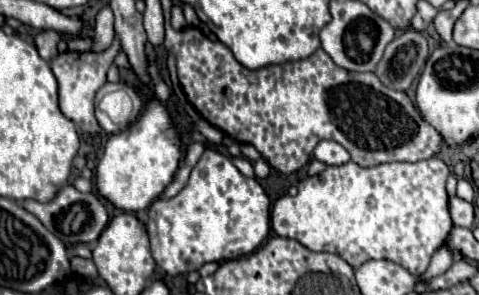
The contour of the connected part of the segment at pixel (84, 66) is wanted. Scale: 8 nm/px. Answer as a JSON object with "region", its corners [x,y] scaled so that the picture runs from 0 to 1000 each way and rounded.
{"region":[[[242,132],[234,146],[234,159],[221,166],[217,180],[159,180],[159,173],[142,173],[142,180],[121,180],[113,200],[104,200],[109,247],[113,247],[117,275],[121,275],[125,369],[171,444],[200,451],[209,437],[209,424],[205,424],[205,410],[196,397],[196,322],[221,281],[221,241],[234,220],[234,207],[238,207],[246,173],[251,173],[251,146]]]}

